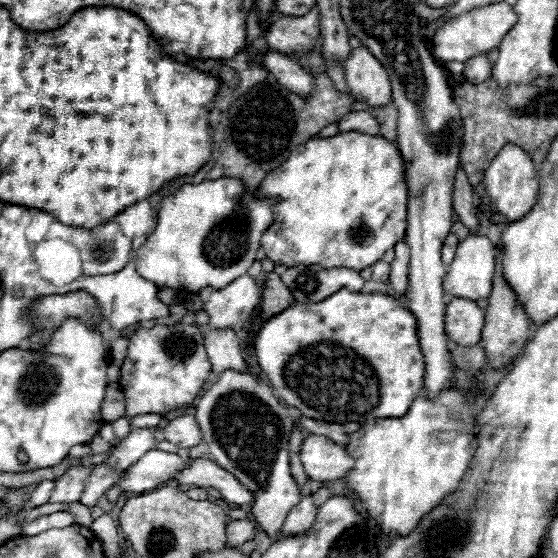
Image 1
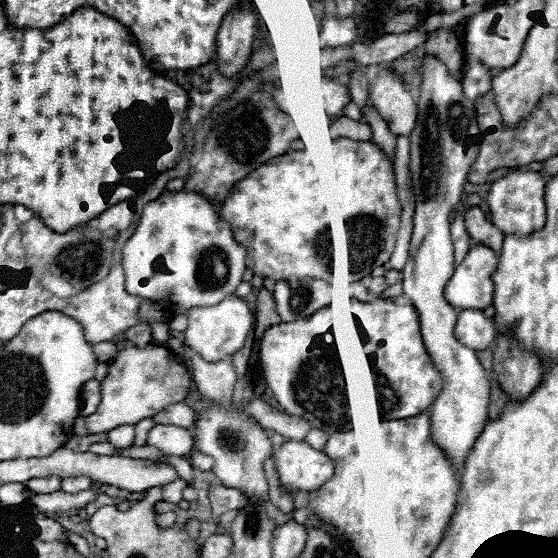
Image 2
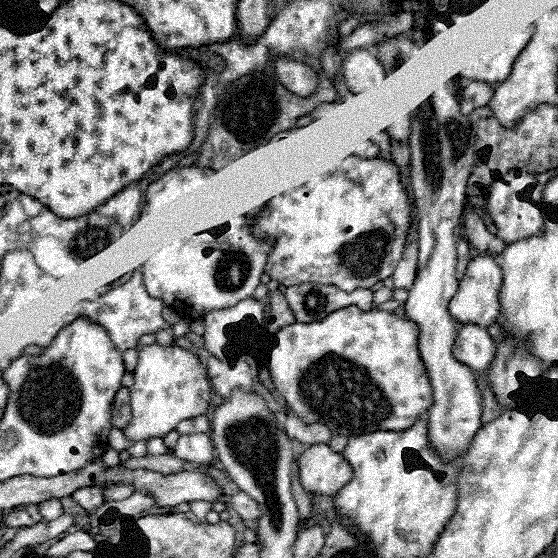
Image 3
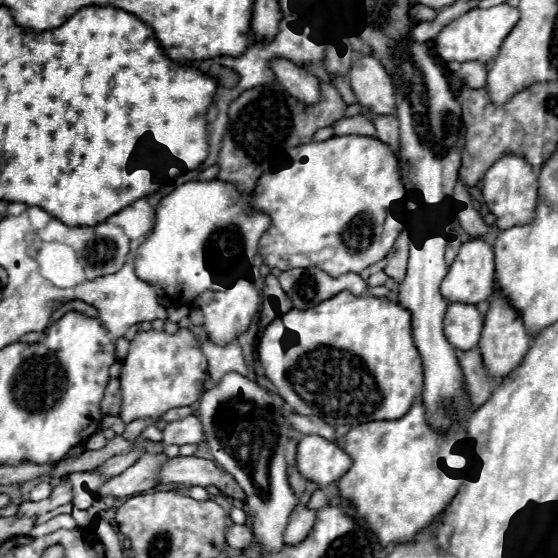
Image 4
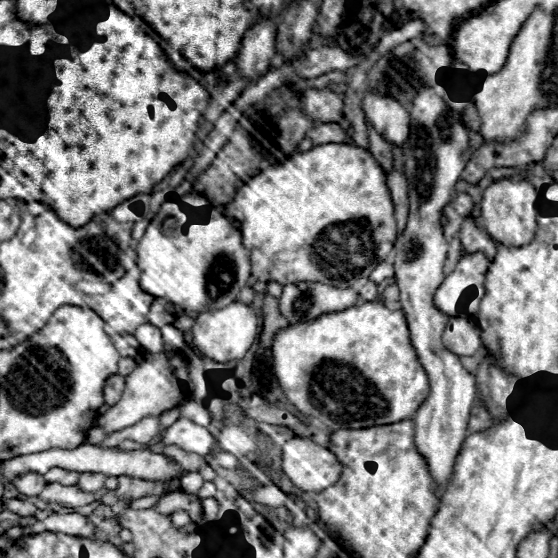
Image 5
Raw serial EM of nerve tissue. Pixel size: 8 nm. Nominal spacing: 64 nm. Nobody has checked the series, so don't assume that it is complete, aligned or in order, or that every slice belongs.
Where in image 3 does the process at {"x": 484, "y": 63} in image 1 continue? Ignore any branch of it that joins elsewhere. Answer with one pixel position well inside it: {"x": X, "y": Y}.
{"x": 479, "y": 94}

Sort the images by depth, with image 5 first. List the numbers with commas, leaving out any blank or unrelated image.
5, 2, 3, 4, 1

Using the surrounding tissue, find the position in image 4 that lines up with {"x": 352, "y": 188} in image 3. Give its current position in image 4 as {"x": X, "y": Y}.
{"x": 339, "y": 170}

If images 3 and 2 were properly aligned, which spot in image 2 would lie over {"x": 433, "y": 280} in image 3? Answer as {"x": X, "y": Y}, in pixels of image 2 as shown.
{"x": 430, "y": 264}

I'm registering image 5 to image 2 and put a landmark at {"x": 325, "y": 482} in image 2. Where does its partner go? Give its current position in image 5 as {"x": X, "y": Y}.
{"x": 335, "y": 479}

